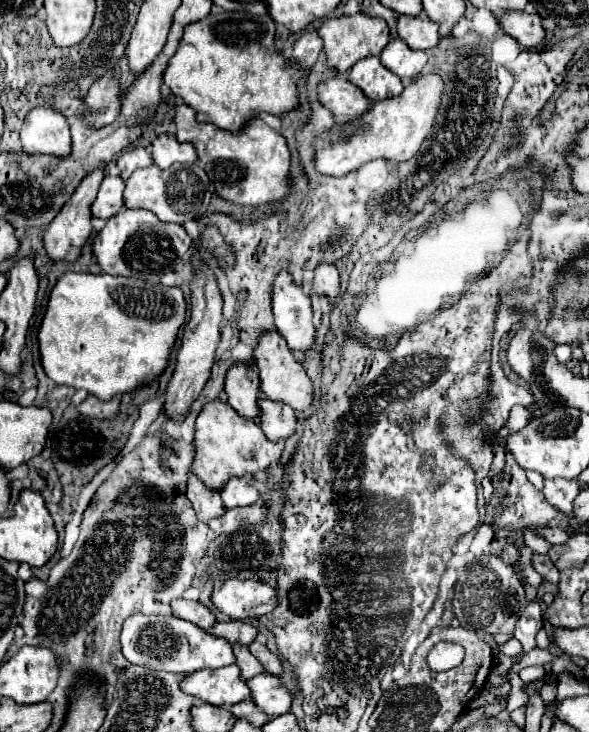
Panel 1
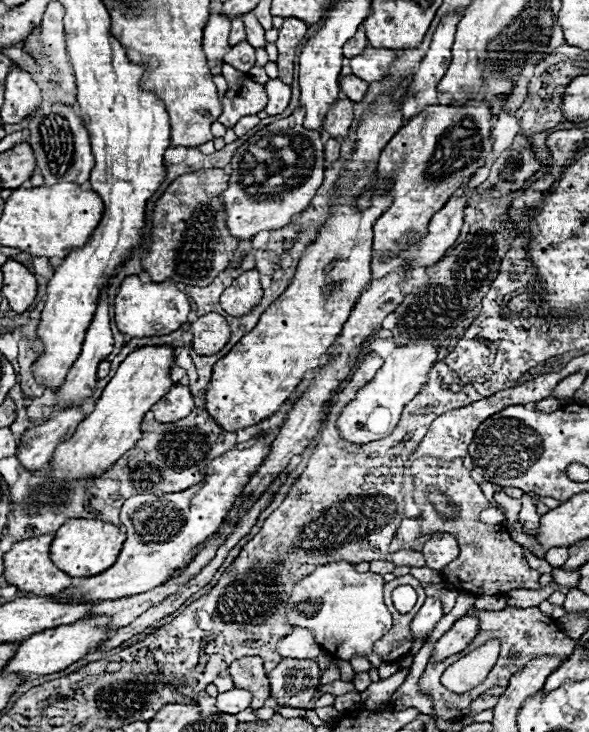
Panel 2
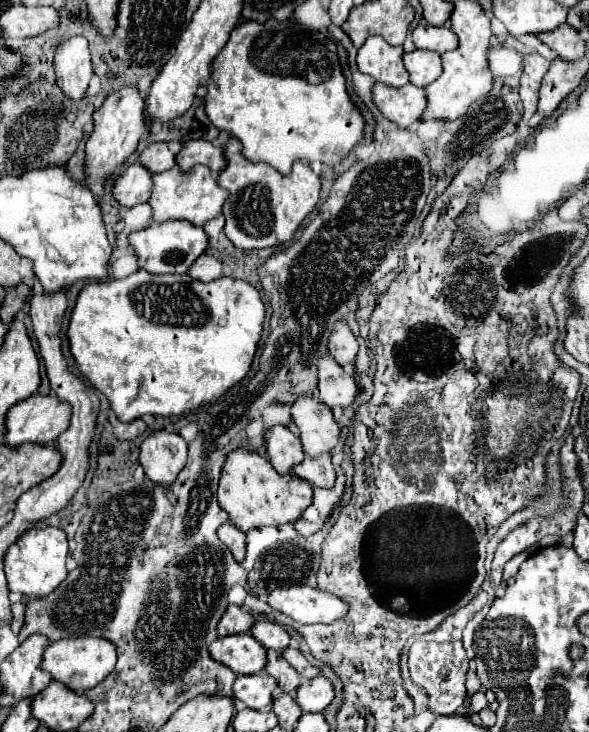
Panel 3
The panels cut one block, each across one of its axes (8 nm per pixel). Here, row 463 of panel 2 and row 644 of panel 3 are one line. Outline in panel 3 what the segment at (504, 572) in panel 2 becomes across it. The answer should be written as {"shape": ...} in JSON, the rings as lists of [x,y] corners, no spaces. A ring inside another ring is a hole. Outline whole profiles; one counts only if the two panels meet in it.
{"shape":[[[414,642],[410,648],[410,676],[414,684],[422,686],[430,694],[428,708],[436,714],[454,714],[462,704],[466,696],[464,678],[468,670],[468,658],[462,648],[462,642],[450,642],[450,644],[438,644],[438,642]]]}

